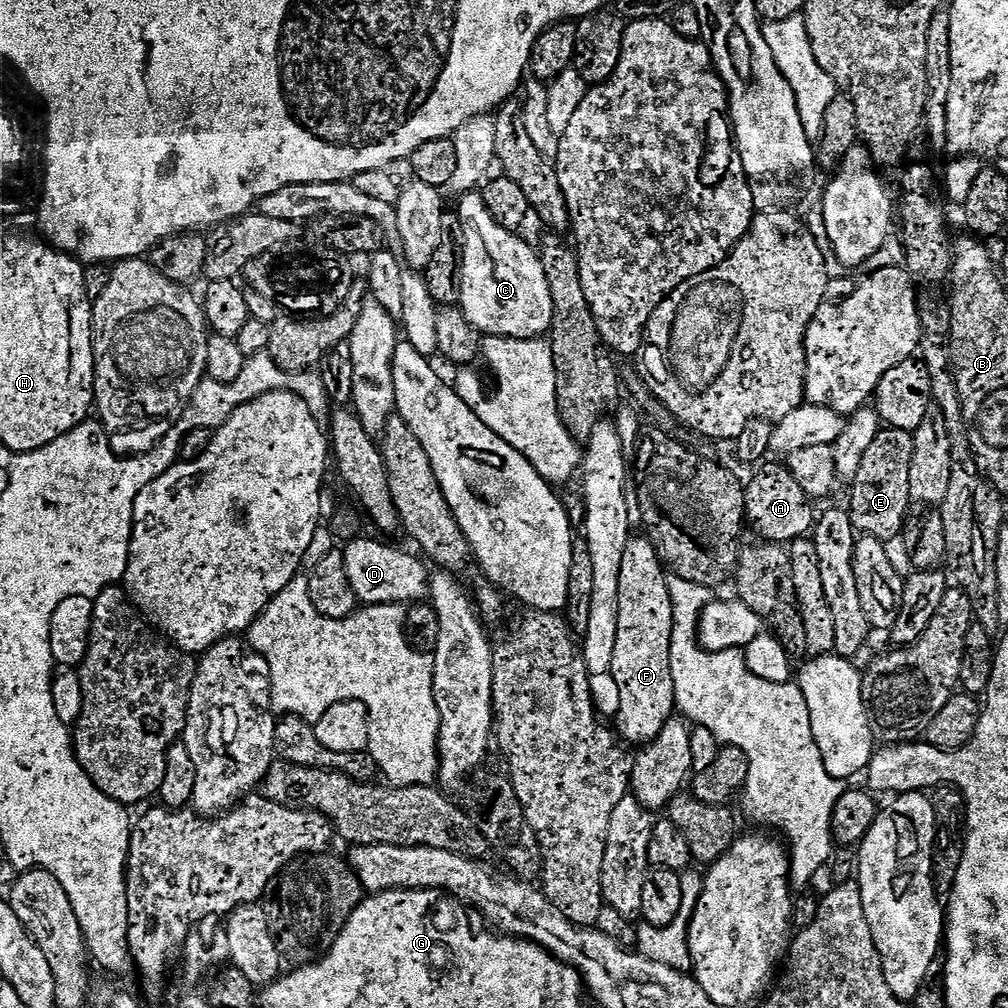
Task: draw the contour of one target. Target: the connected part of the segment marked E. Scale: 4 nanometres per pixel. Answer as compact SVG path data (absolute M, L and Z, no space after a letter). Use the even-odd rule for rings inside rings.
M887 426L881 427L870 450L862 454L862 466L852 488L852 524L860 536L873 536L885 541L901 535L904 522L910 515L908 506L913 503L910 494L910 464L914 454L913 433Z

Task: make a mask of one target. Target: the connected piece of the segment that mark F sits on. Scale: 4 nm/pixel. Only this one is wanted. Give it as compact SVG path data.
M647 535L628 539L626 554L622 554L622 574L618 574L618 642L614 642L612 677L618 682L620 695L614 728L629 745L643 746L658 738L677 711L670 674L674 610L668 577L666 565Z

